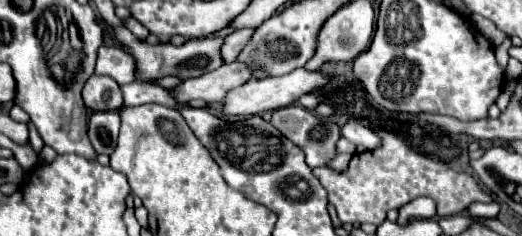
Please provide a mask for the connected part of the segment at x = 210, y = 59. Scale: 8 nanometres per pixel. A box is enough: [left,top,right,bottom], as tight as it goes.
[112,26,224,80]

